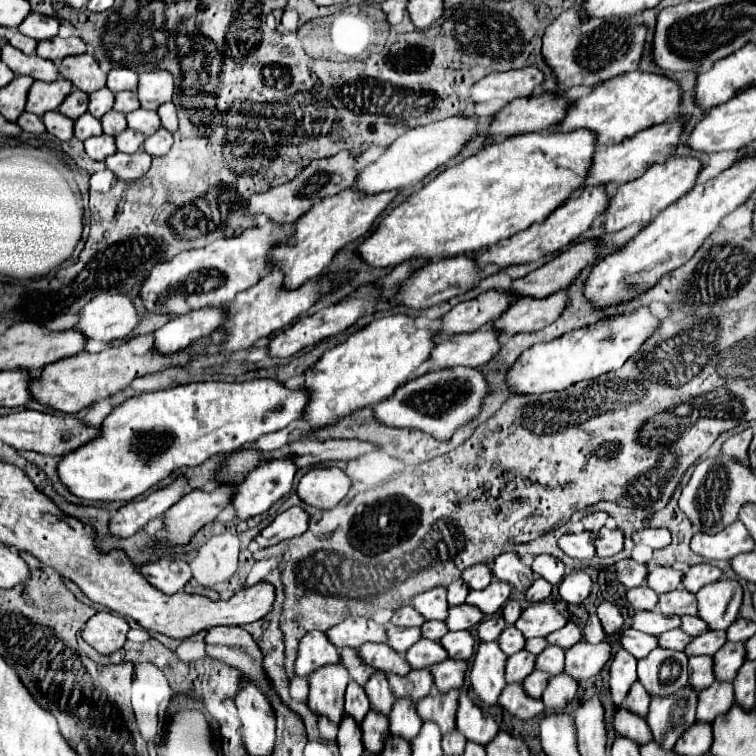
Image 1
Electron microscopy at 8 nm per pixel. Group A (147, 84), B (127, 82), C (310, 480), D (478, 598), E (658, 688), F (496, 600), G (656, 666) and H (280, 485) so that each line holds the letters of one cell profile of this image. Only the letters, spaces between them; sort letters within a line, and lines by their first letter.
A
B
C
D F
E G
H

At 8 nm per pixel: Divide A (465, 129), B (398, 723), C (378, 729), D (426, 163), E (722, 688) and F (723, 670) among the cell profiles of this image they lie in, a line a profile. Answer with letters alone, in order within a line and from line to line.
A D
B
C
E
F

